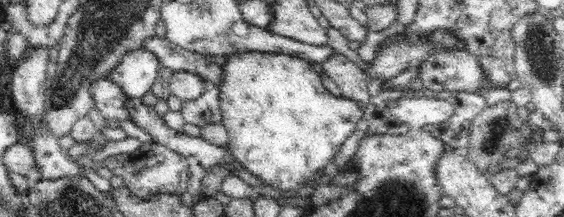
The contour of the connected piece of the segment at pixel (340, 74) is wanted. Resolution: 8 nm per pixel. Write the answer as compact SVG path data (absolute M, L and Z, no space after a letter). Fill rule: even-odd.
M333 53L332 57L316 66L335 82L341 90L342 98L357 103L365 110L371 98L367 88L369 80L357 64L349 61L343 54Z

